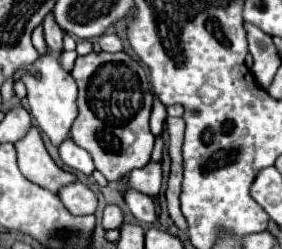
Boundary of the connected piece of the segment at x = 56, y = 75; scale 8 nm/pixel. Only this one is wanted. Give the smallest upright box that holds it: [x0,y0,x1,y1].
[24,52,78,148]

